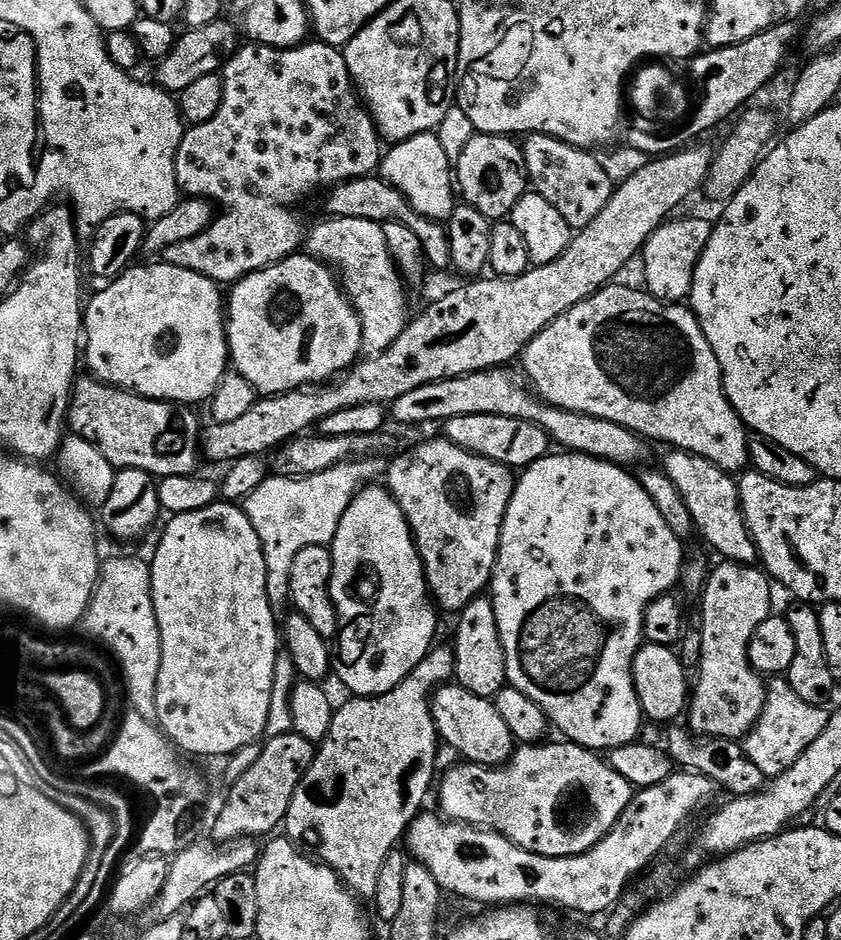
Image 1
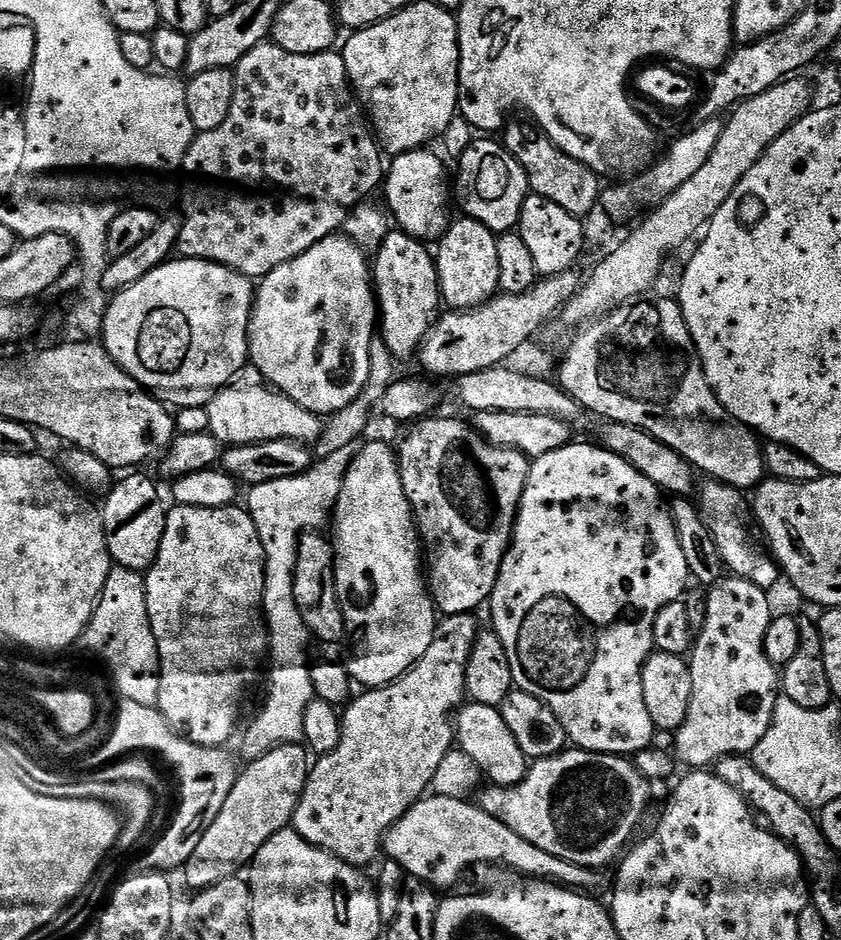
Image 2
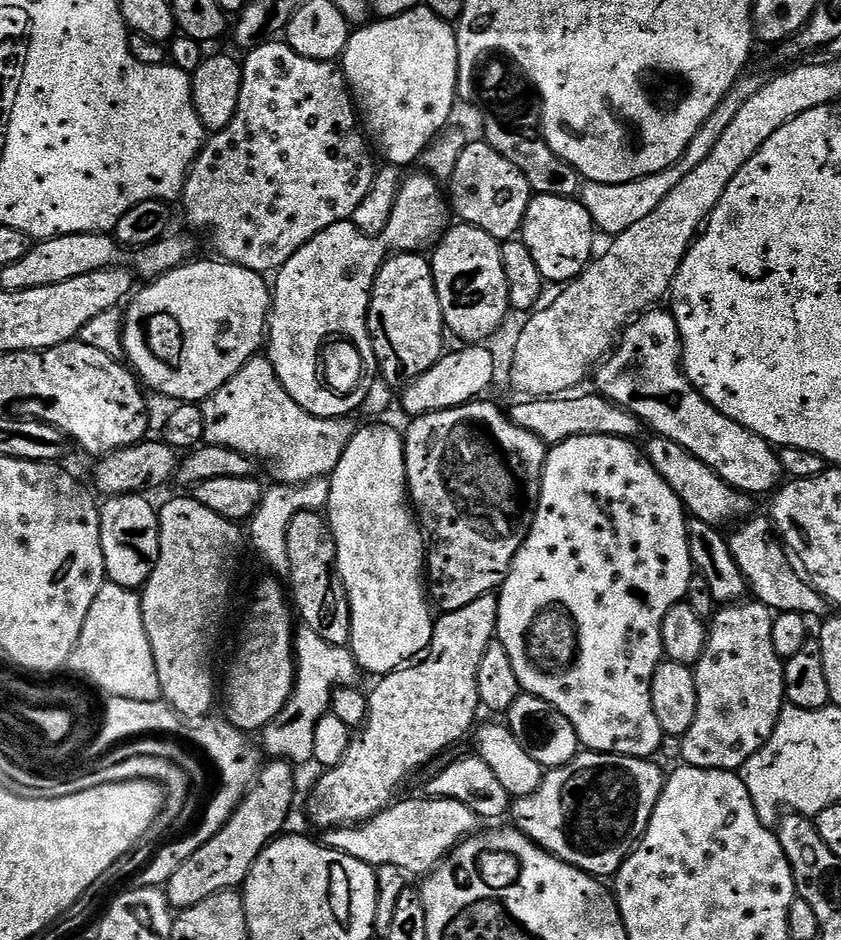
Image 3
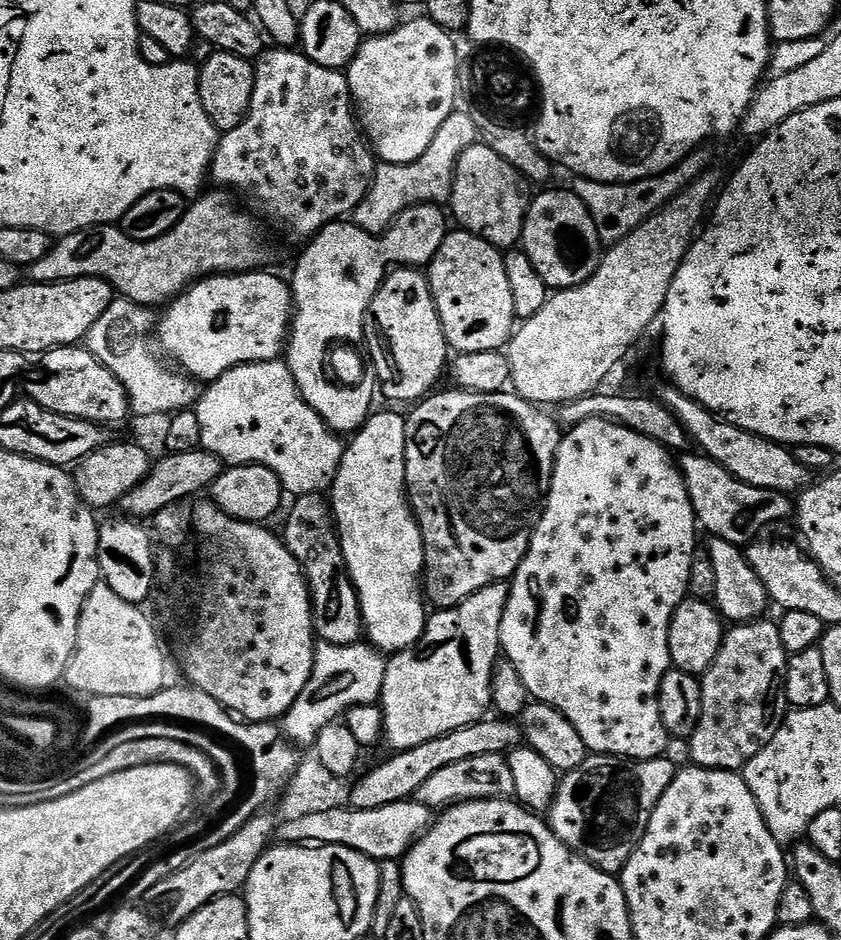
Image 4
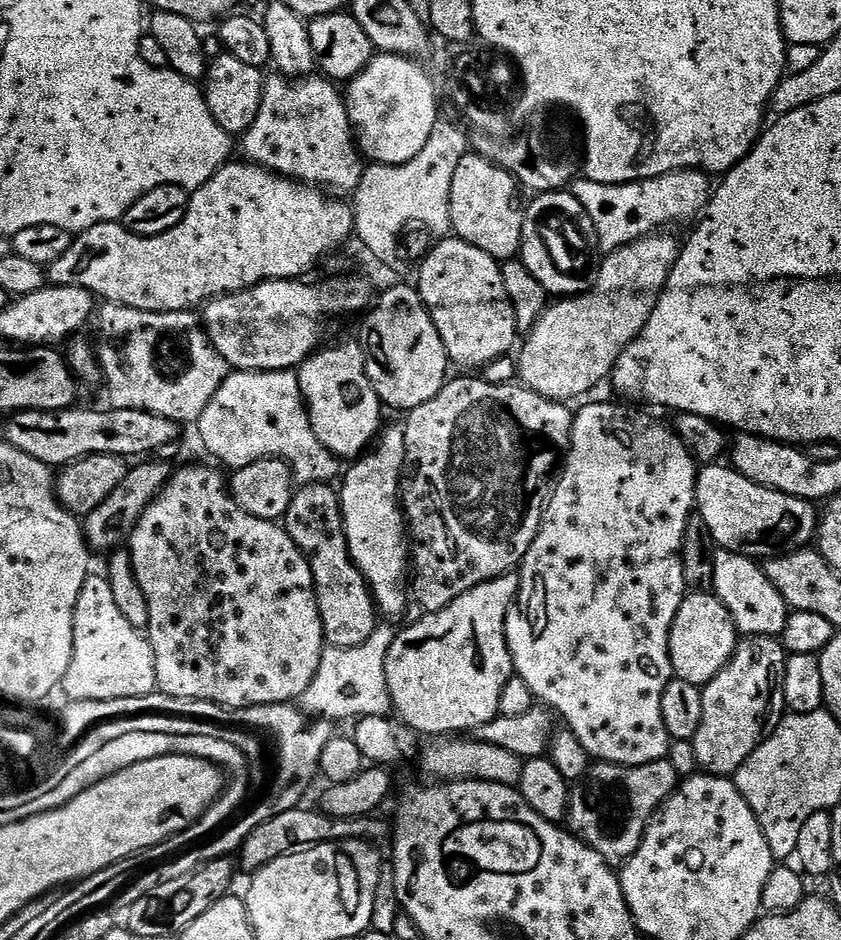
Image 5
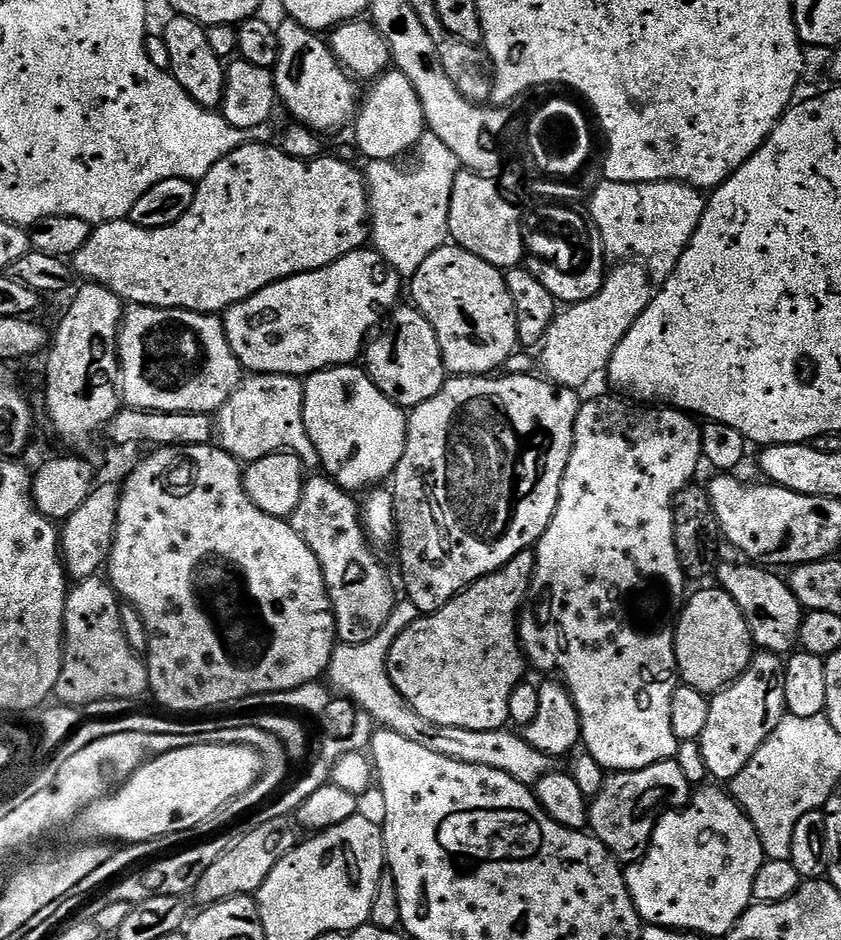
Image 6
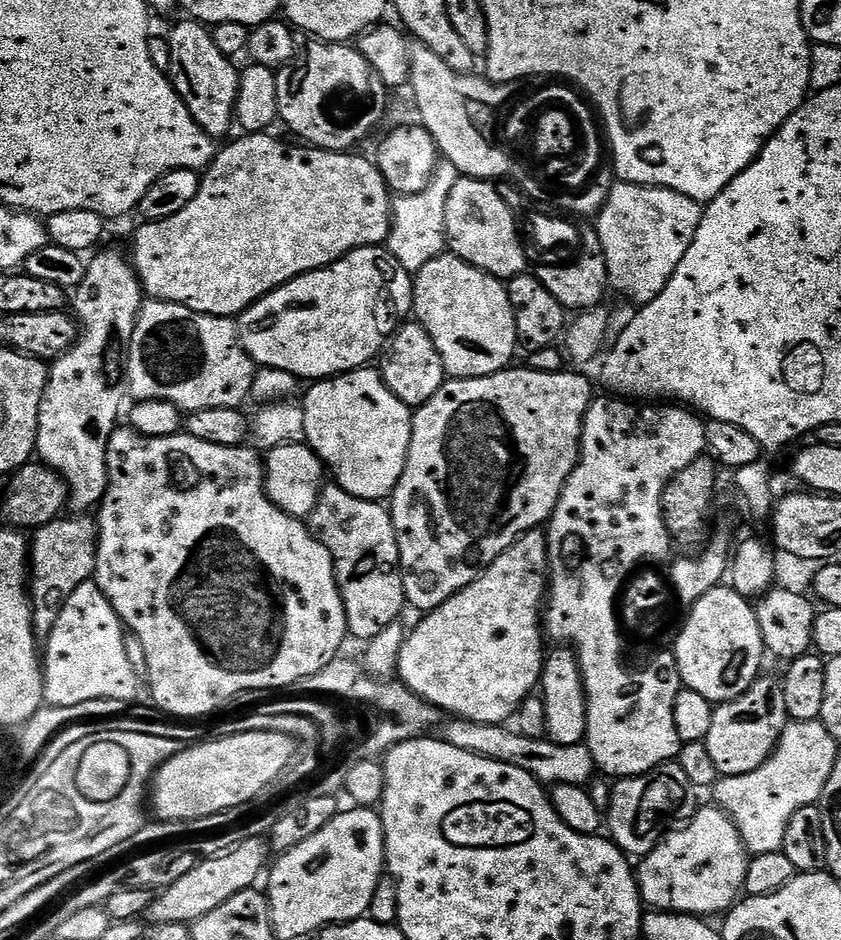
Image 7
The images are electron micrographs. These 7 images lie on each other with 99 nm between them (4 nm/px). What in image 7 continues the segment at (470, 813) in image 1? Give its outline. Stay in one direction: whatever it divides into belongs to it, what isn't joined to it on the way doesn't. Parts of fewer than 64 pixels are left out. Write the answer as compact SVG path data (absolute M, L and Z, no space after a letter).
M679 763L660 765L641 776L626 776L611 785L612 797L606 809L606 832L612 843L629 858L650 855L669 832L685 825L698 811L698 789L691 784Z

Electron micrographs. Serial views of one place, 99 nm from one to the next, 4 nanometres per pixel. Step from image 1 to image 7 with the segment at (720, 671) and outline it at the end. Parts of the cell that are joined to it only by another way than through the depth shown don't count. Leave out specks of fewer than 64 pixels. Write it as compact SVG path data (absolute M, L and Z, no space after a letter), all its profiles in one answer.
M767 674L755 680L746 694L715 705L712 713L714 722L710 722L706 745L720 776L750 774L750 770L758 770L762 762L772 757L780 735L790 723L783 683L779 679L771 680Z

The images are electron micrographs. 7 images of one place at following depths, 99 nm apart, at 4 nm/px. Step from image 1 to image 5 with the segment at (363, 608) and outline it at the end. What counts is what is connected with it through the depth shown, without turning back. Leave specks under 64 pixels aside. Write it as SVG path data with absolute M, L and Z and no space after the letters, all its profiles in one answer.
M399 423L397 425L392 424L388 429L387 428L388 425L379 433L374 447L359 457L359 459L349 467L353 467L349 472L347 469L347 471L343 473L342 481L344 480L344 485L339 485L338 495L340 498L340 509L344 515L344 533L348 539L348 552L352 555L352 560L356 563L357 568L360 569L361 574L364 575L364 579L368 581L369 588L372 589L372 597L376 599L376 607L379 615L384 618L392 618L388 616L402 615L408 608L408 600L410 604L410 536L406 531L406 521L402 511L402 477L406 471L406 438L404 437L404 429Z

